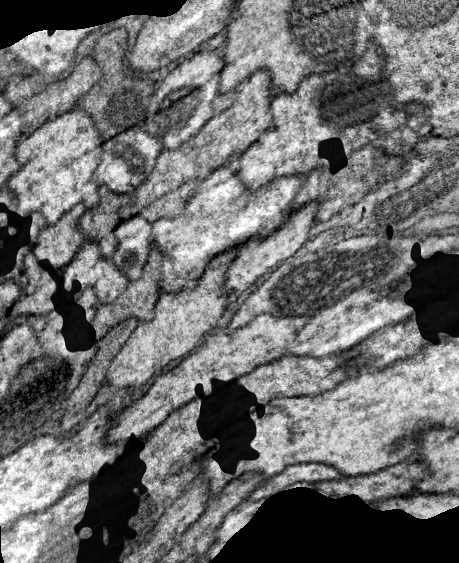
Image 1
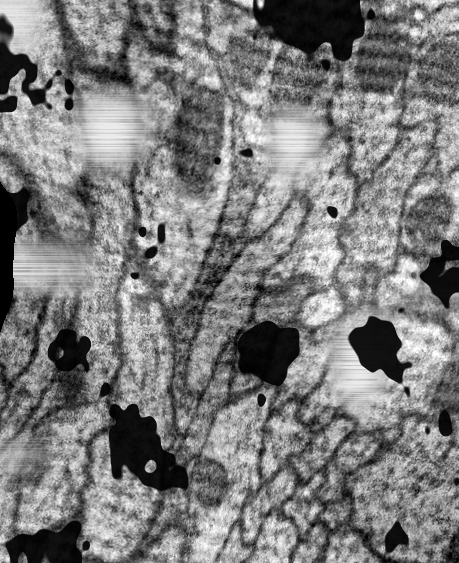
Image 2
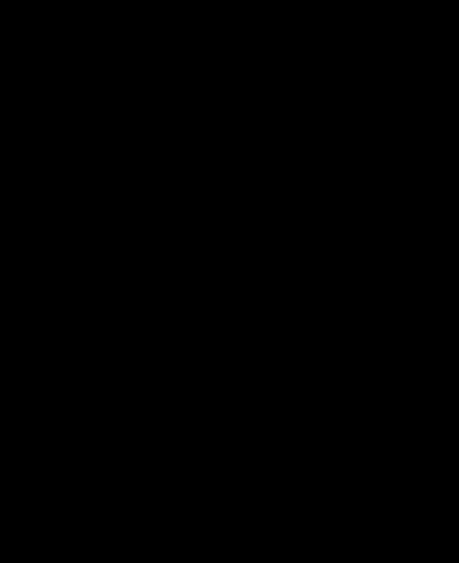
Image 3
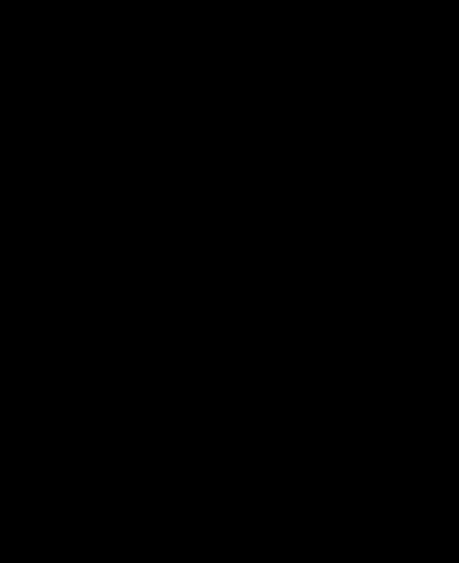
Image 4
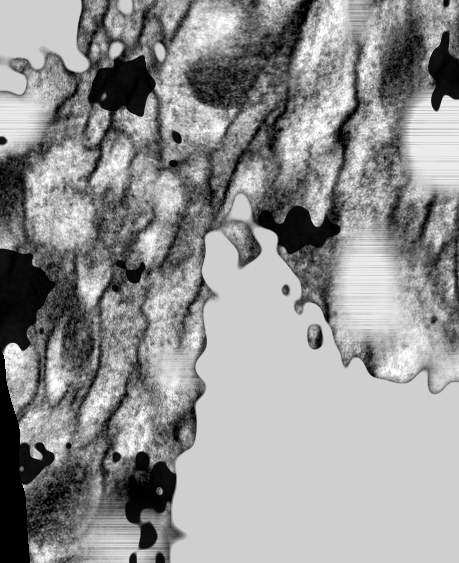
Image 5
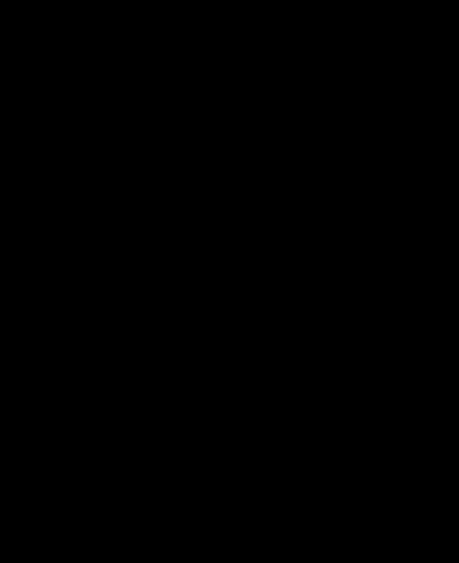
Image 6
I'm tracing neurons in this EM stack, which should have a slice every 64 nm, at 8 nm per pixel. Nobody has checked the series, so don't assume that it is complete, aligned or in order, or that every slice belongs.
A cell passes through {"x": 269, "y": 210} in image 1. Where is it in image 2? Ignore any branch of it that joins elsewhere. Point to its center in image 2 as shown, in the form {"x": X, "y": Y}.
{"x": 323, "y": 176}

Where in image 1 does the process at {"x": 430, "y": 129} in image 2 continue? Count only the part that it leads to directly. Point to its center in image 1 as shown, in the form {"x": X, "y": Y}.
{"x": 164, "y": 192}

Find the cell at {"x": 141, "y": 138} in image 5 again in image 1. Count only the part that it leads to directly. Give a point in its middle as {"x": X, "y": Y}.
{"x": 43, "y": 291}

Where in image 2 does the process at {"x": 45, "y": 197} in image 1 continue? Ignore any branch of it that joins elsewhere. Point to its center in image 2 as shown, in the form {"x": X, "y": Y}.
{"x": 415, "y": 353}

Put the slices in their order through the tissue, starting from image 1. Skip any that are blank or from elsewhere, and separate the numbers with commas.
1, 5, 2

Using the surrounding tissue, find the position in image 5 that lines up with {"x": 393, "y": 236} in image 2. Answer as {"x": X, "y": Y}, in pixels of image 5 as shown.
{"x": 102, "y": 331}

